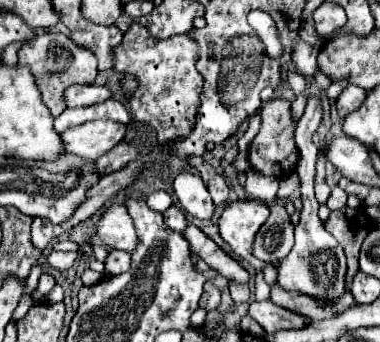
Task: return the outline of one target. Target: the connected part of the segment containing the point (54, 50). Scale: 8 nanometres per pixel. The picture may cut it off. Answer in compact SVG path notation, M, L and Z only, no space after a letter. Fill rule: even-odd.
M61 32L41 34L41 36L25 42L25 46L21 46L21 50L19 50L19 66L31 68L31 74L37 80L37 88L41 90L41 98L43 98L45 106L51 110L53 118L57 118L65 110L63 92L67 86L91 84L97 78L97 58L89 50L75 46L71 42L71 38Z

